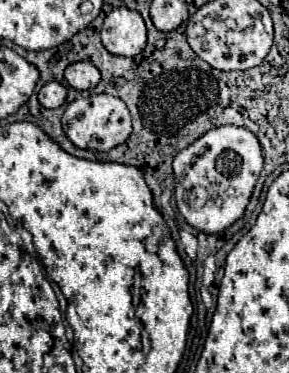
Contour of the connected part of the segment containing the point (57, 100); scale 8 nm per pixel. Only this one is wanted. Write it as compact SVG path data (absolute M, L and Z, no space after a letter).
M47 82L39 90L39 102L45 108L59 108L65 104L65 100L67 100L67 88L61 82Z

